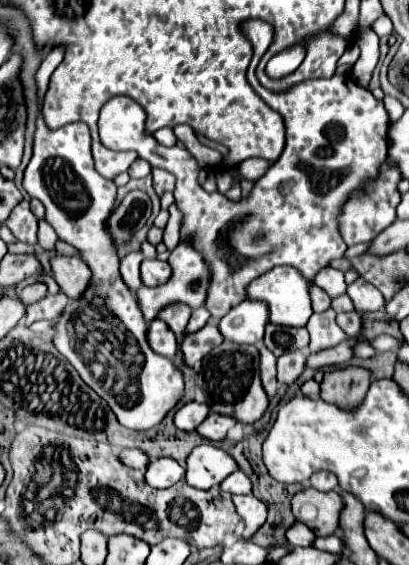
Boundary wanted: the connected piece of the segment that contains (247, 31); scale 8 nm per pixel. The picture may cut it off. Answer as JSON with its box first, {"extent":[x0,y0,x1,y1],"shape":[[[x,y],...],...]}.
{"extent":[98,19,388,319],"shape":[[[248,19],[242,25],[244,37],[252,43],[253,56],[248,67],[248,83],[252,89],[274,109],[284,117],[286,123],[286,145],[278,161],[270,165],[266,175],[262,175],[254,187],[252,193],[246,199],[232,201],[224,197],[222,193],[208,193],[204,191],[196,181],[196,159],[180,147],[164,147],[160,145],[152,135],[144,133],[144,109],[130,97],[112,97],[100,111],[98,129],[100,129],[100,141],[104,147],[112,151],[134,150],[142,159],[146,159],[152,167],[162,168],[176,176],[174,189],[174,203],[182,213],[182,227],[180,227],[180,241],[188,241],[192,237],[192,245],[204,253],[204,261],[212,265],[212,285],[208,287],[208,297],[204,307],[210,311],[212,319],[222,319],[232,307],[242,303],[246,299],[246,285],[270,271],[272,267],[288,265],[302,273],[302,277],[308,277],[312,281],[320,269],[328,265],[330,259],[338,259],[346,251],[346,243],[342,241],[338,233],[336,215],[340,213],[340,205],[346,201],[346,197],[358,189],[364,181],[374,179],[378,173],[380,163],[386,157],[388,149],[388,113],[382,105],[382,101],[374,99],[374,95],[362,87],[356,85],[350,77],[334,75],[330,79],[314,79],[296,83],[286,91],[270,91],[256,79],[254,71],[261,57],[271,44],[274,30],[266,21],[260,19]]]}

